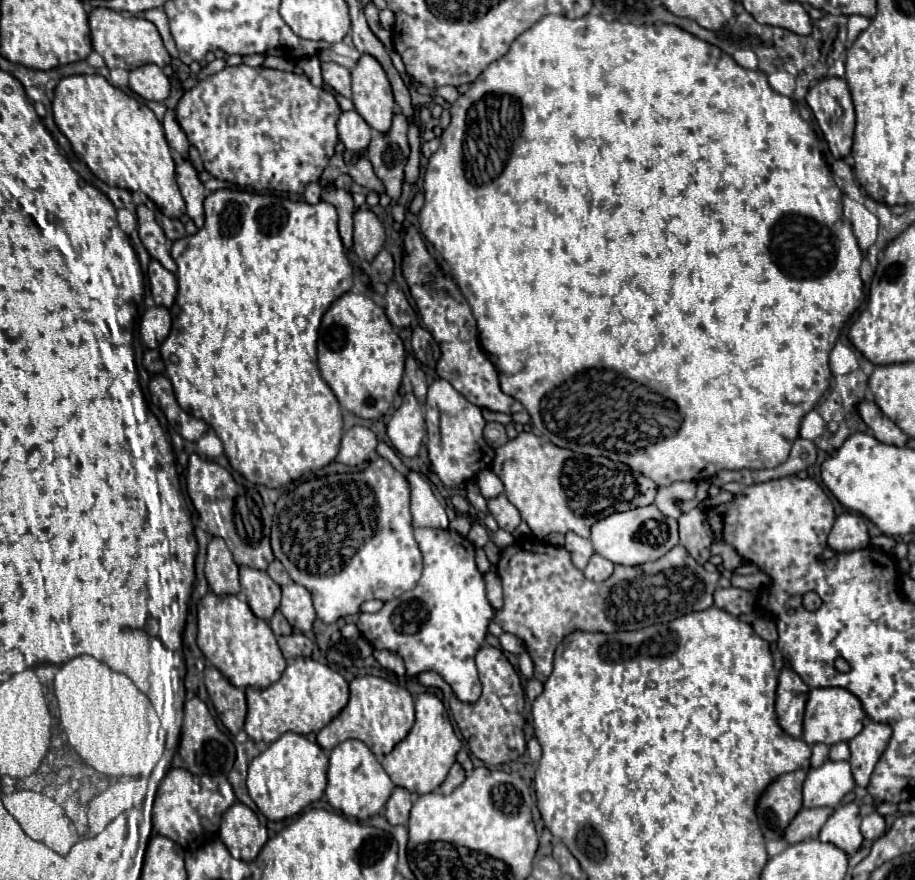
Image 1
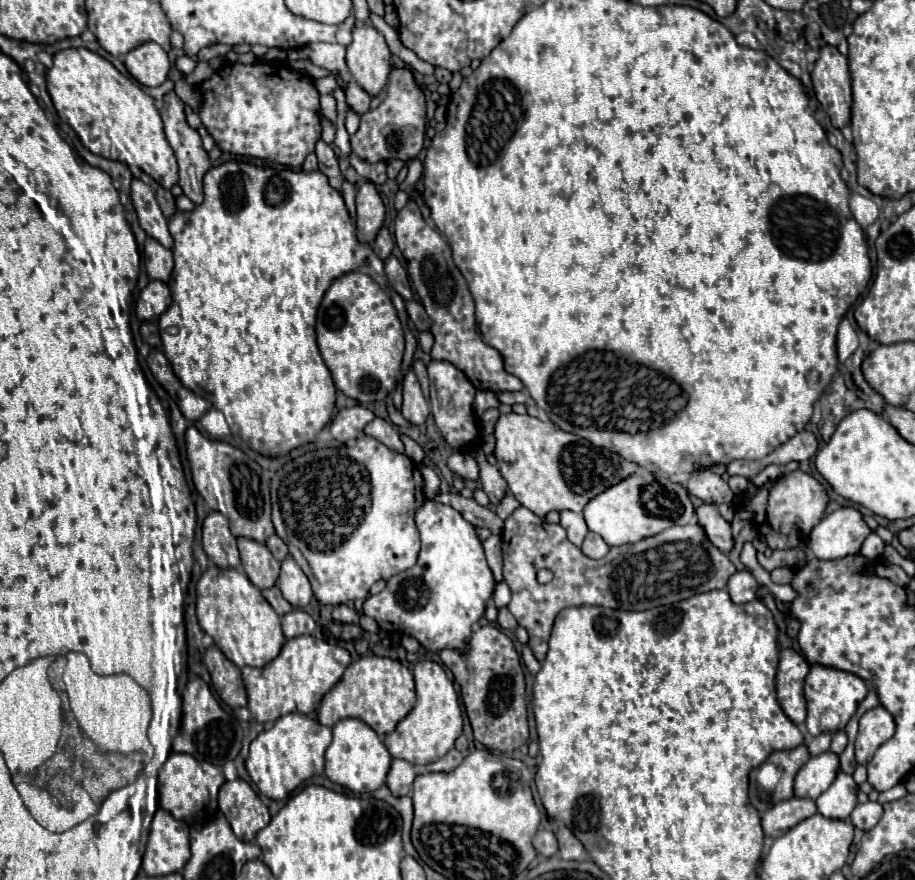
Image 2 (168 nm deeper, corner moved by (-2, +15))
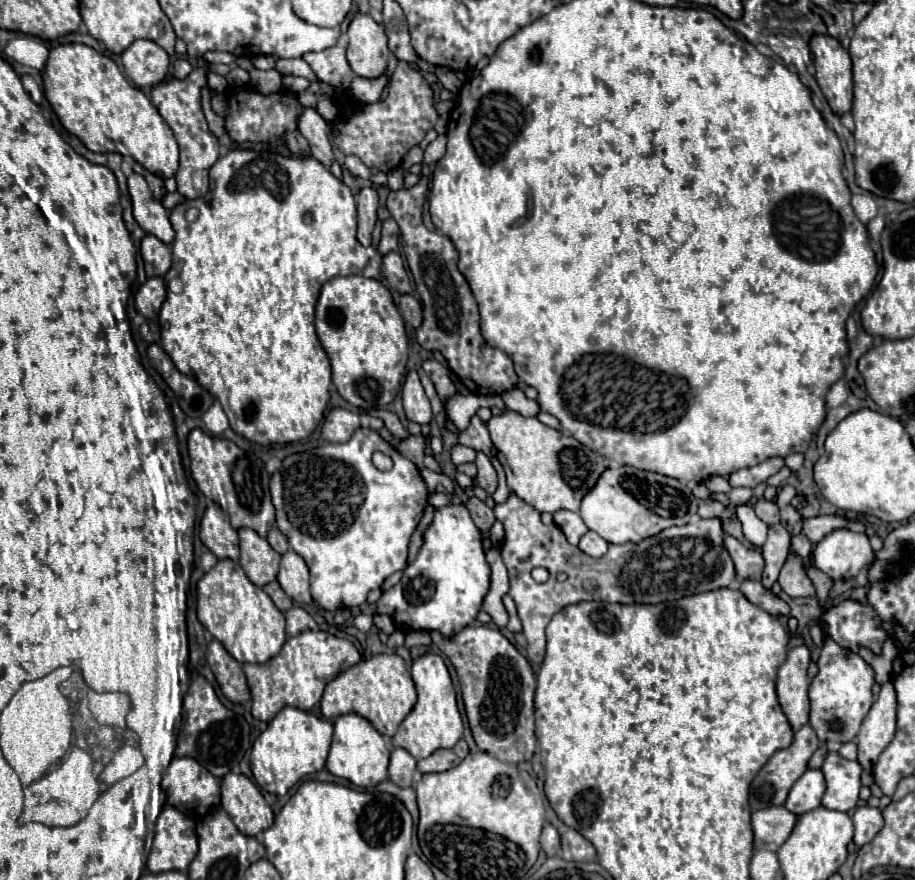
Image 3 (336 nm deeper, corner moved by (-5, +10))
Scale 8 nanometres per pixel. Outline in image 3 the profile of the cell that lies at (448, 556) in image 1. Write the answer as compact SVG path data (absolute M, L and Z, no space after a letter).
M450 505L434 511L434 521L426 527L422 541L416 559L404 569L400 583L382 593L376 613L390 615L394 625L406 633L438 631L442 637L452 637L476 621L490 589L490 565L484 557L482 533L464 505Z

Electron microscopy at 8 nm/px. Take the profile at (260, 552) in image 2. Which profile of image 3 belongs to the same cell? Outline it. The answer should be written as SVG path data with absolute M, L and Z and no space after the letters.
M238 529L240 535L240 567L244 569L246 577L264 587L266 583L274 581L280 567L280 555L268 545L264 537L254 533L252 529Z

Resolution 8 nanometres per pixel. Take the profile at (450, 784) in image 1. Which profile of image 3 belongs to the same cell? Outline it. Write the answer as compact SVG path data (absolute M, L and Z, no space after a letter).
M438 749L430 757L418 761L420 773L442 773L446 769L452 769L454 765L460 765L458 755L452 749Z

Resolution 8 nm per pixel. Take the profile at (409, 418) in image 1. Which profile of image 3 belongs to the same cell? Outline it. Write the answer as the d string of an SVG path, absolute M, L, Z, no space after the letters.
M410 371L406 375L406 381L404 381L404 387L402 387L402 401L404 401L404 411L406 411L406 417L414 423L430 423L432 419L432 409L430 409L430 401L420 385L420 379L418 379L418 373L416 371Z

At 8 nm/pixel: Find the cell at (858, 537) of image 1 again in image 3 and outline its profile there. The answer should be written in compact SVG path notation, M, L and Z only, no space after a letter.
M836 529L814 549L814 565L832 579L850 579L874 561L874 551L866 533Z

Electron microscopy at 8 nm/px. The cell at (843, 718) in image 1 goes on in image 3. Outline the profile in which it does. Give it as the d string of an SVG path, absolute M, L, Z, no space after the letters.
M834 641L824 643L816 665L818 665L818 673L810 681L810 691L808 691L810 705L812 705L810 707L810 725L816 731L820 743L852 741L860 729L862 719L866 717L866 713L870 711L870 707L874 703L874 697L872 697L874 671L860 655L844 651Z

